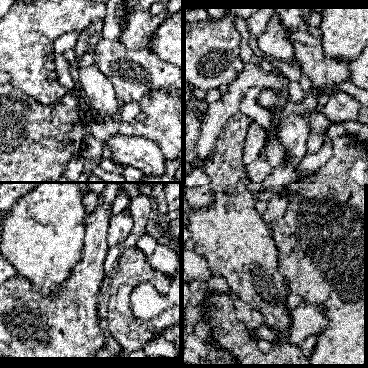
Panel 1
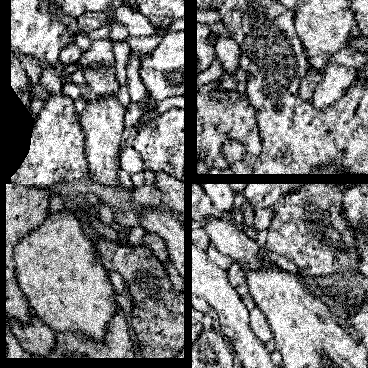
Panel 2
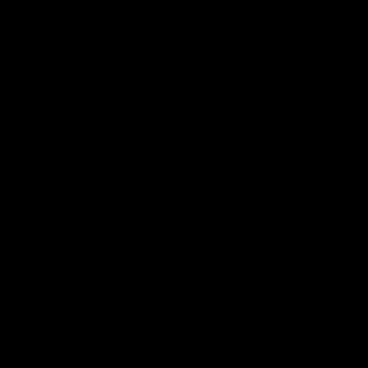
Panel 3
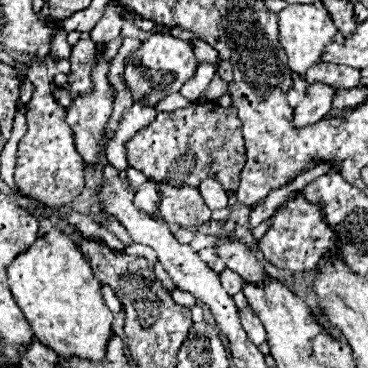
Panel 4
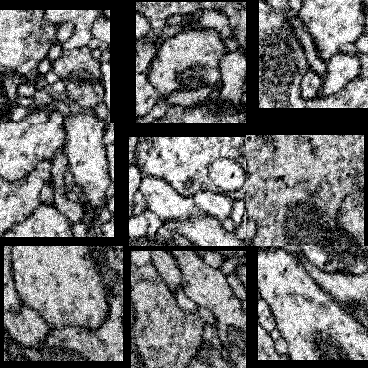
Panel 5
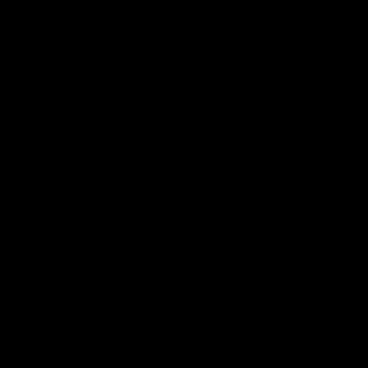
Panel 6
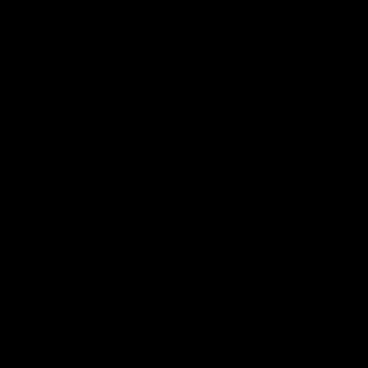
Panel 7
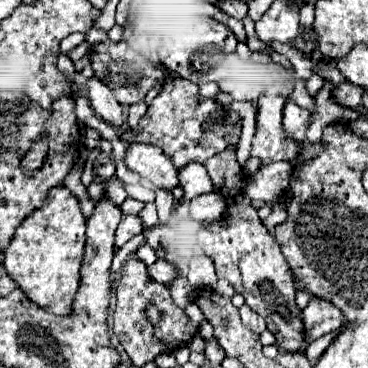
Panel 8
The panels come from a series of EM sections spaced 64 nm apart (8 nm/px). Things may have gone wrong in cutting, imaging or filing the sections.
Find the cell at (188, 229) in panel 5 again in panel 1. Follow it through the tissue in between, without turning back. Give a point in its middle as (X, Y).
(131, 152)

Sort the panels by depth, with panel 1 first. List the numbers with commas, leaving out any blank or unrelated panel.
1, 8, 5, 2, 4

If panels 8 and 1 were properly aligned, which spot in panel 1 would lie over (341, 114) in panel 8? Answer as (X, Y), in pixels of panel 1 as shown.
(343, 123)

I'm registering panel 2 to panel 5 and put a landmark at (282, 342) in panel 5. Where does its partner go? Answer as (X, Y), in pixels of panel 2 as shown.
(276, 351)

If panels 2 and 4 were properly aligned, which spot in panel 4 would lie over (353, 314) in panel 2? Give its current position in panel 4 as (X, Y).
(346, 314)

